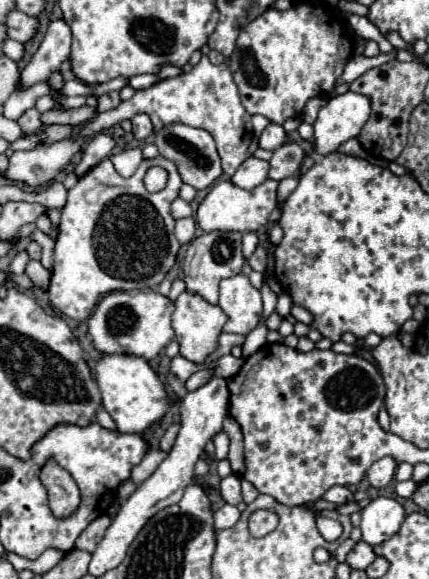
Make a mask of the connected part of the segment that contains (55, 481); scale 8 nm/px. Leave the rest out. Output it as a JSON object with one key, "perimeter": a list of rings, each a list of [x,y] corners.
{"perimeter":[[[53,459],[41,467],[39,479],[49,493],[49,507],[57,517],[69,517],[79,507],[79,493],[73,477]]]}

